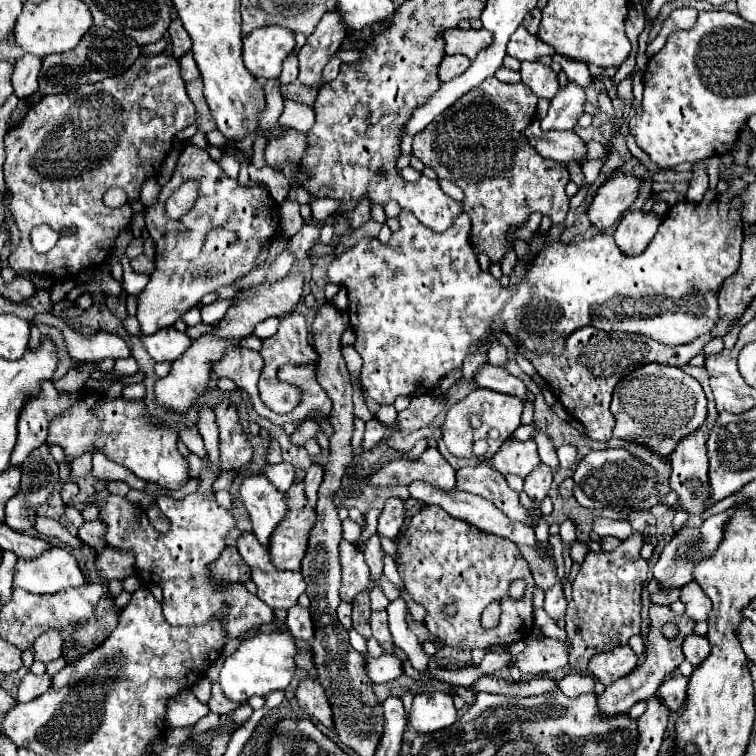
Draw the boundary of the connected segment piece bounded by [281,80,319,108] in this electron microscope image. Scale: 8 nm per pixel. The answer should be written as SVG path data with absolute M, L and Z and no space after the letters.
M295 80L293 84L289 84L287 88L281 88L281 94L285 94L287 98L295 100L295 102L301 102L301 104L307 104L313 108L315 104L315 98L319 94L319 88L313 88L313 86L303 86L299 80Z

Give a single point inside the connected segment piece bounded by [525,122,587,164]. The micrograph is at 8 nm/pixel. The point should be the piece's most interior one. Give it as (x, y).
(560, 146)

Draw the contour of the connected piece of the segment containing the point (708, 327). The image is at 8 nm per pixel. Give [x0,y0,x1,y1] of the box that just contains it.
[327,178,747,404]

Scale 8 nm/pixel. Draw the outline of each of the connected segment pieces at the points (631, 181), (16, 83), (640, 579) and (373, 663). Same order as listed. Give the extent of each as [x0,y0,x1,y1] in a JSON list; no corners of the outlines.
[[587,174,641,228],[13,54,41,98],[565,532,647,672],[365,654,403,684]]

